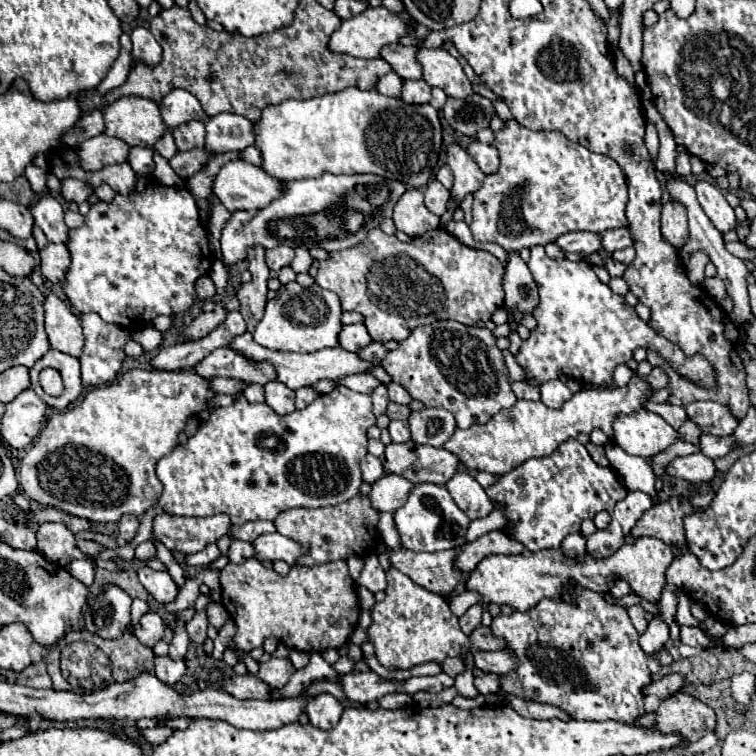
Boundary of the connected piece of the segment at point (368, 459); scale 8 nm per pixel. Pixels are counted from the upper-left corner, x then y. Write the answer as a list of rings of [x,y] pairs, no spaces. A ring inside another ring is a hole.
[[[366,455],[360,461],[360,469],[362,469],[362,481],[366,481],[366,483],[376,483],[376,479],[380,479],[384,475],[380,459],[372,457],[372,455]]]

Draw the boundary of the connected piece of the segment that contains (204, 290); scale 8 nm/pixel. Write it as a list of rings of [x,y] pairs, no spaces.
[[[208,275],[200,277],[200,299],[212,299],[216,295],[216,289],[214,289],[214,283]]]

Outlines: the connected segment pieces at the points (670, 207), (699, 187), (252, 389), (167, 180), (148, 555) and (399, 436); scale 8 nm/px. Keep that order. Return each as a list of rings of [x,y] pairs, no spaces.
[[[668,201],[662,207],[662,235],[678,249],[688,241],[688,211],[680,201]]]
[[[700,181],[696,183],[696,195],[698,195],[698,203],[702,205],[704,213],[708,215],[708,219],[714,223],[718,231],[722,233],[736,231],[738,219],[734,215],[734,209],[728,205],[728,201],[724,199],[718,187],[714,187],[712,183]]]
[[[252,383],[252,385],[248,385],[248,387],[244,389],[244,397],[246,397],[250,403],[262,403],[262,401],[264,401],[264,387]]]
[[[154,151],[154,177],[156,177],[160,183],[164,183],[164,185],[174,185],[174,181],[184,181],[184,179],[180,179],[180,177],[176,175],[176,171],[170,167],[168,159],[164,159],[164,157],[158,155],[156,151]]]
[[[146,541],[146,543],[142,543],[142,545],[138,545],[138,549],[136,549],[136,559],[152,559],[152,557],[156,557],[156,545],[154,545],[154,541]]]
[[[394,419],[388,425],[388,431],[390,431],[390,437],[392,437],[394,443],[410,441],[410,427],[408,427],[408,421],[406,419]]]

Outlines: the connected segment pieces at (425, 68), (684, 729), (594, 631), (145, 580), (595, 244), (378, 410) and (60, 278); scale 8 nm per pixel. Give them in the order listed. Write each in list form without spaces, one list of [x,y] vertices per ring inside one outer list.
[[[420,47],[416,59],[422,65],[422,79],[430,87],[440,87],[450,97],[468,97],[472,93],[466,73],[448,51]]]
[[[676,693],[664,699],[656,711],[656,727],[664,733],[680,733],[686,741],[694,743],[706,733],[716,729],[716,713],[700,699]]]
[[[580,591],[580,595],[576,595],[576,603],[554,603],[544,599],[536,605],[536,613],[500,613],[494,617],[490,629],[496,637],[504,637],[508,641],[508,649],[512,649],[520,659],[520,667],[502,677],[504,691],[512,691],[516,697],[556,705],[582,721],[612,719],[632,725],[640,715],[644,715],[642,687],[652,681],[646,665],[648,657],[638,645],[638,633],[632,627],[628,609],[608,603],[602,593]]]
[[[144,565],[138,569],[138,579],[144,585],[144,589],[160,603],[170,603],[178,595],[178,587],[168,575],[168,571],[154,571]]]
[[[576,231],[576,233],[568,233],[562,235],[560,239],[556,239],[556,245],[562,247],[564,251],[572,251],[572,253],[602,253],[602,235],[600,233],[590,233],[590,231]]]
[[[384,383],[374,389],[374,393],[372,393],[372,403],[374,403],[374,413],[376,413],[376,415],[386,413],[386,405],[390,403],[390,397],[388,397],[388,387],[386,387]]]
[[[48,243],[40,251],[40,267],[42,275],[54,283],[54,285],[64,285],[68,267],[70,267],[70,253],[64,243]]]

